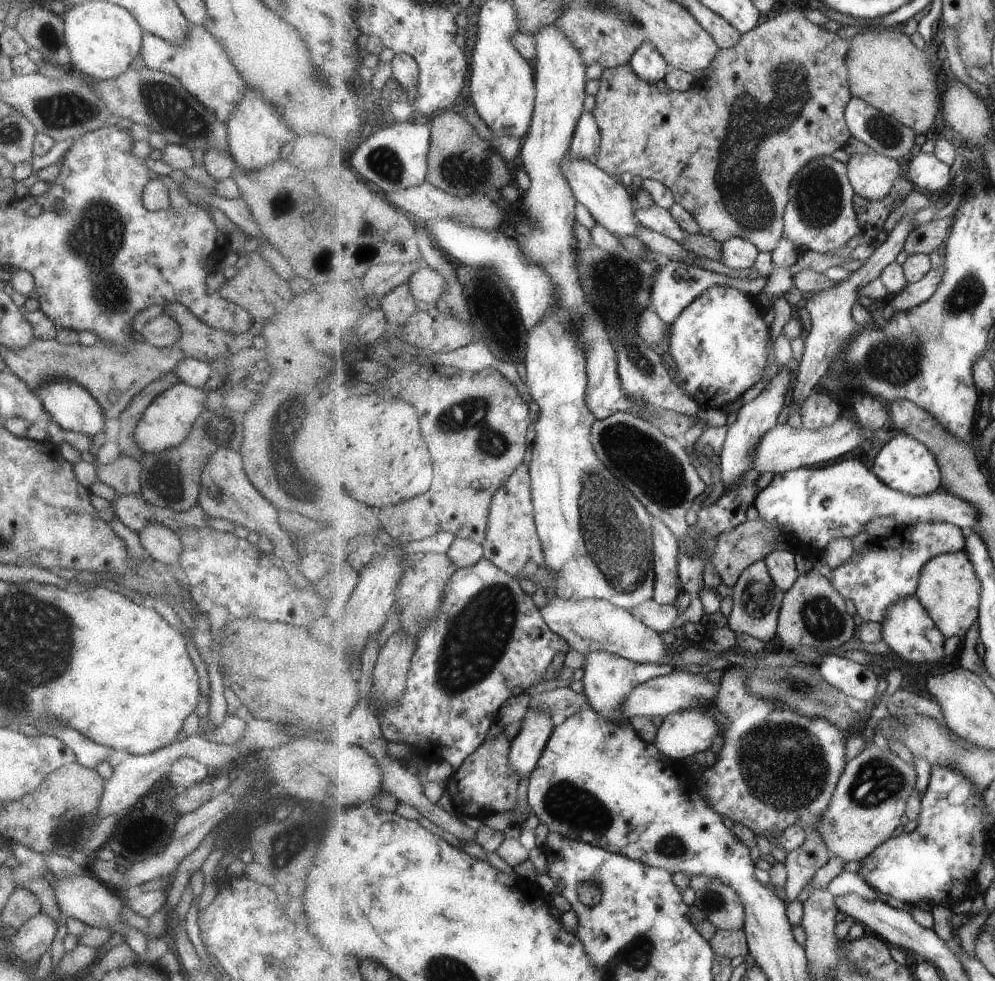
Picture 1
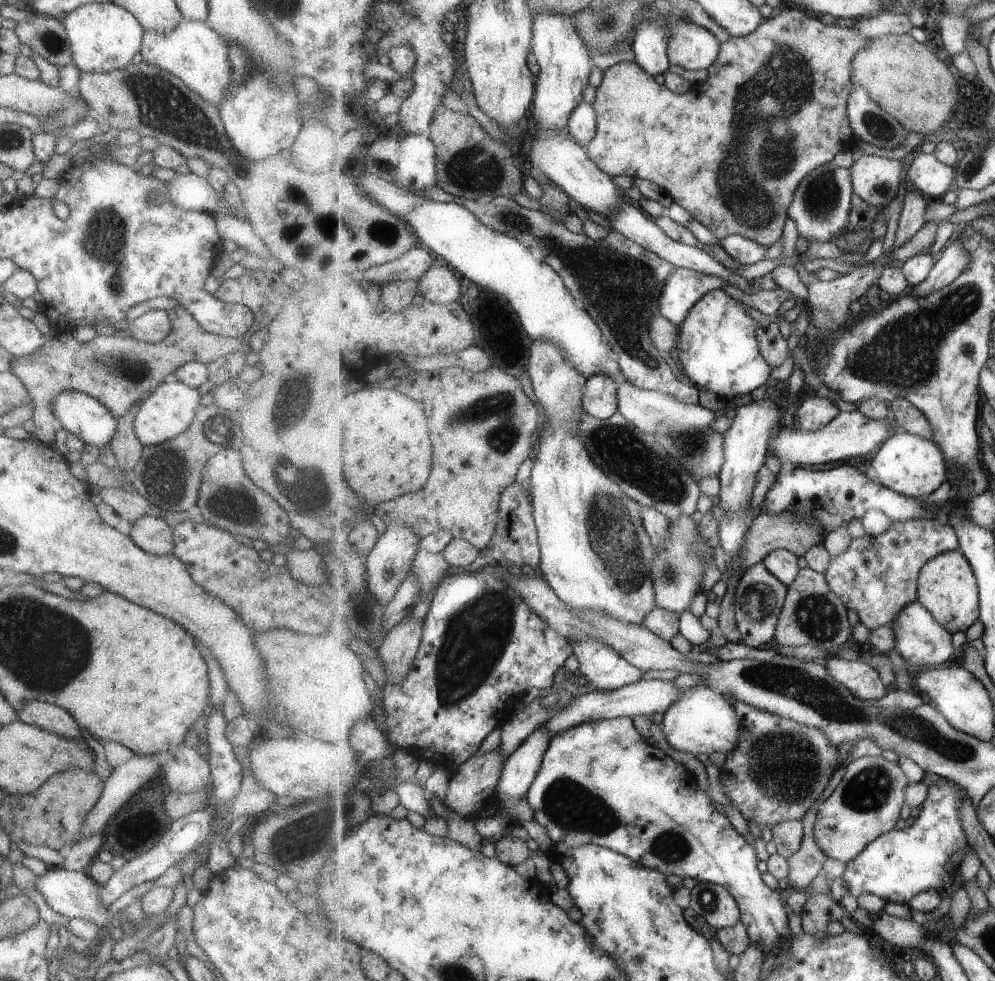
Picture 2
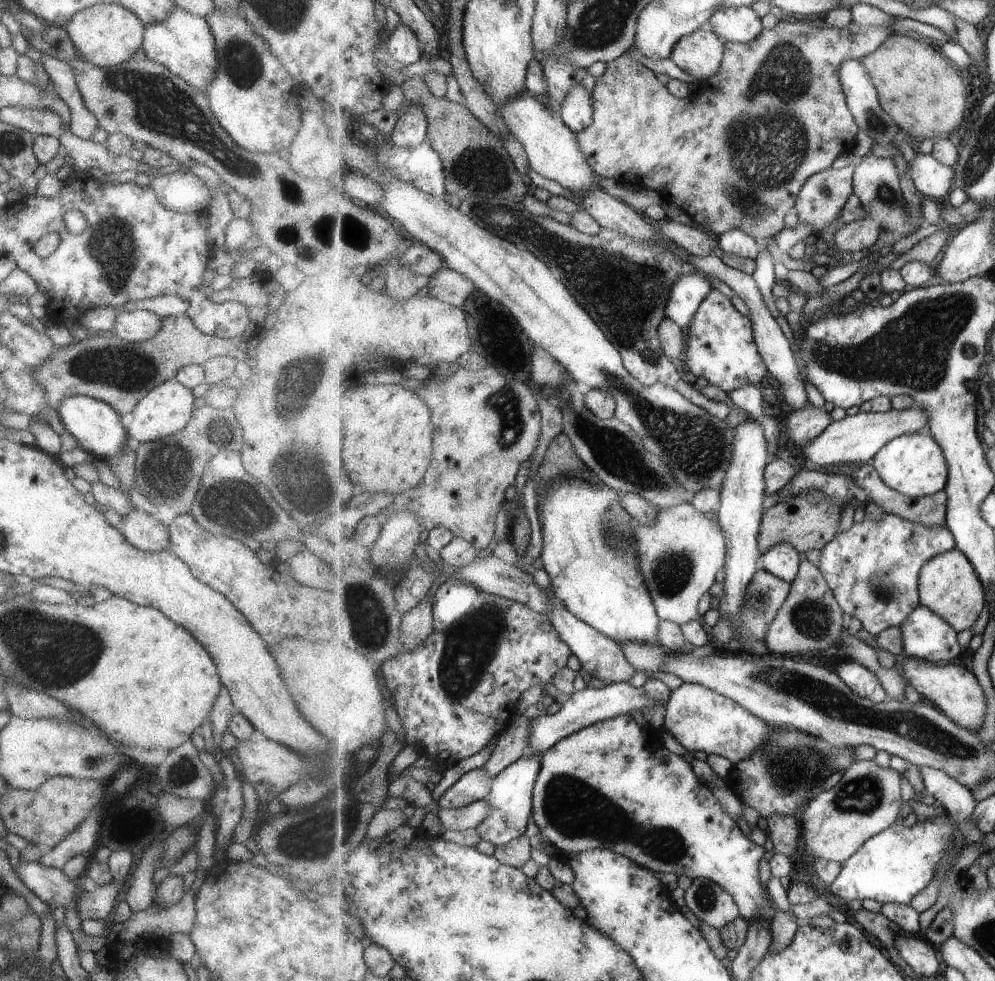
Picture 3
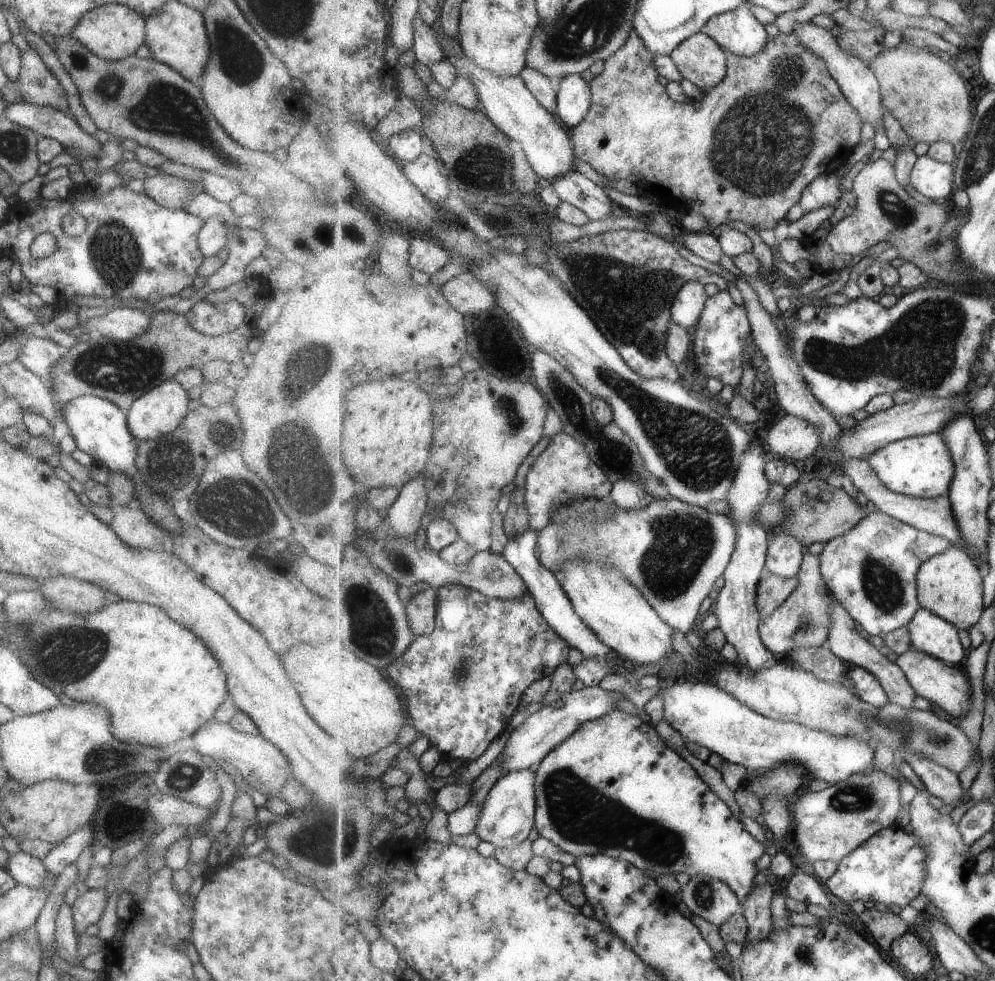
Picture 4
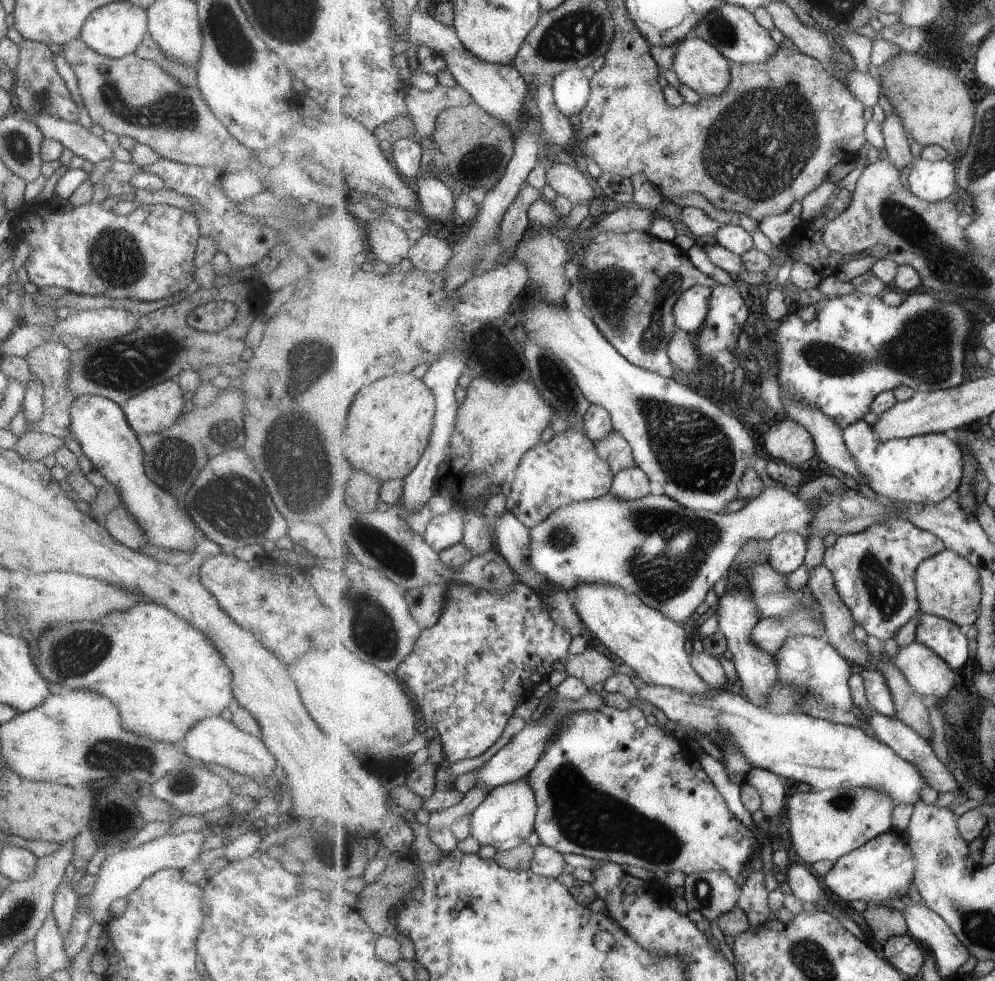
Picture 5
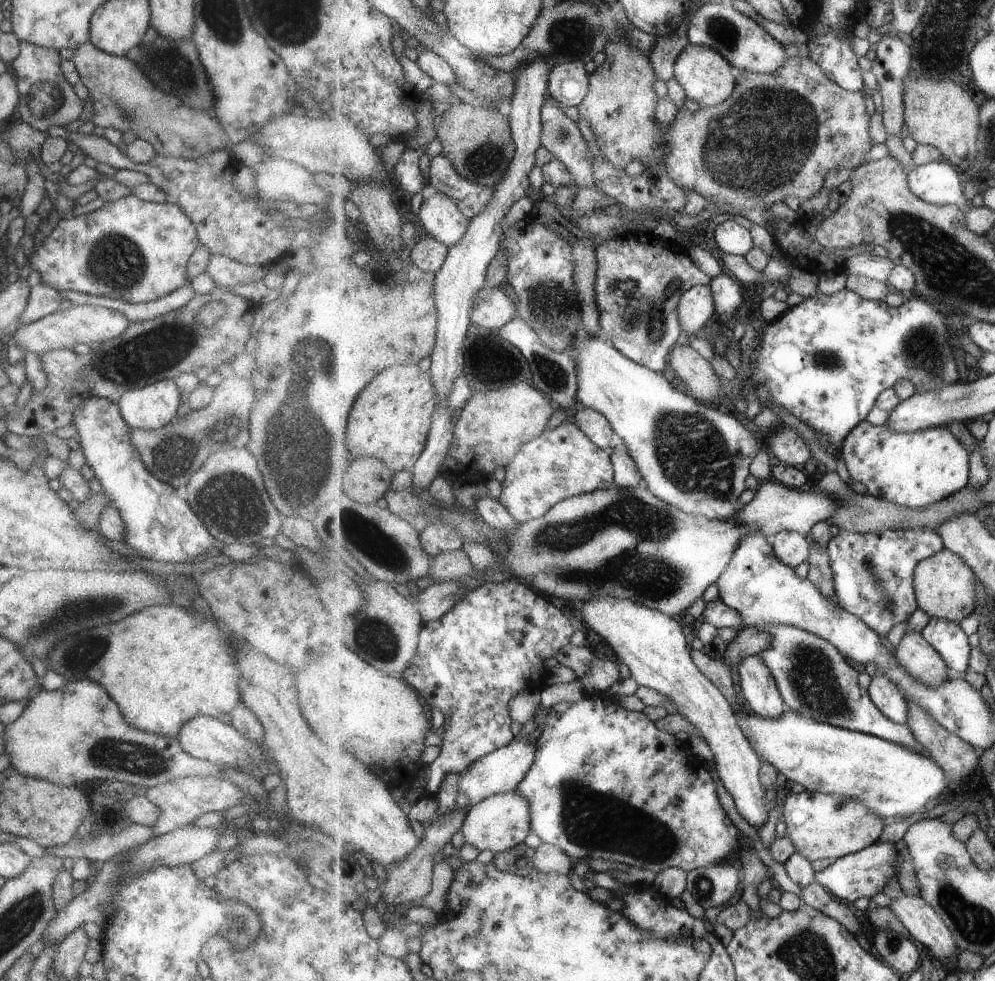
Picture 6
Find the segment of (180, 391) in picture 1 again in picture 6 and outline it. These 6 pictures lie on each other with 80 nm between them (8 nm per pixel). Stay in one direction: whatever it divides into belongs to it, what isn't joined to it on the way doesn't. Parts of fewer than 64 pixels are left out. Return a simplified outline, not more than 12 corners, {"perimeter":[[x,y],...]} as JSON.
{"perimeter":[[172,379],[115,400],[125,425],[159,429],[180,403]]}

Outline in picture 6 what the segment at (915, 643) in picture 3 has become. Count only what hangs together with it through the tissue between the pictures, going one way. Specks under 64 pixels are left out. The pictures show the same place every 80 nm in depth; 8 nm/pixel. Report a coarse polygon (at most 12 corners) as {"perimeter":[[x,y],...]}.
{"perimeter":[[931,618],[922,634],[952,674],[969,670],[971,644],[961,626]]}

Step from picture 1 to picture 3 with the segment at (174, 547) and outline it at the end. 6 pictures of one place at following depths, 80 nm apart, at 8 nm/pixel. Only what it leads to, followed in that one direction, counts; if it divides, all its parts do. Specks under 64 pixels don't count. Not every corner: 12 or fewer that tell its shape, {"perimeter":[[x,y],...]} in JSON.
{"perimeter":[[142,510],[121,516],[123,540],[138,550],[167,547],[167,528]]}

